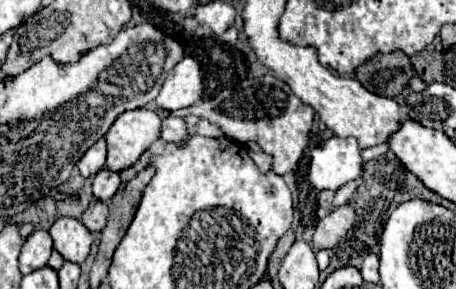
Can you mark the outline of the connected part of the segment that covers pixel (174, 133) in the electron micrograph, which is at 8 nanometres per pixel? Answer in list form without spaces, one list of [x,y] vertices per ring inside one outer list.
[[[168,116],[162,121],[161,138],[167,142],[183,144],[187,138],[187,126],[181,117]]]

